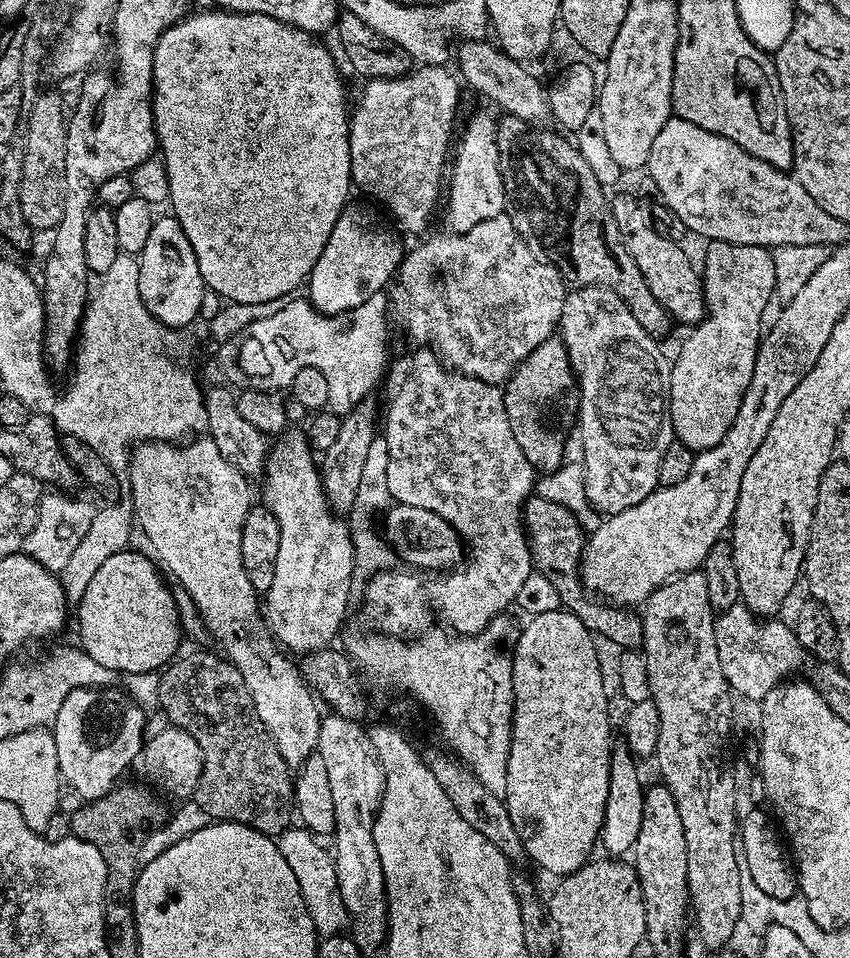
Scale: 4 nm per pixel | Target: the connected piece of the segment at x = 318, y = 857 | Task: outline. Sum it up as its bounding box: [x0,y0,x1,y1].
[276,826,349,938]

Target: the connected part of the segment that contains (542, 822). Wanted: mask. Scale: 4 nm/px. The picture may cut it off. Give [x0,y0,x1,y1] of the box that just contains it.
[504,610,614,878]

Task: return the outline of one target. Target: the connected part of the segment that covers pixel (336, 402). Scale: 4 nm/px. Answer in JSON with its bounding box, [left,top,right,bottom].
[255,290,390,414]

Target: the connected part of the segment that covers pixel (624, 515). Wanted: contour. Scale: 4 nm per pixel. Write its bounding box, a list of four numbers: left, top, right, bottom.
[580,348,786,606]

